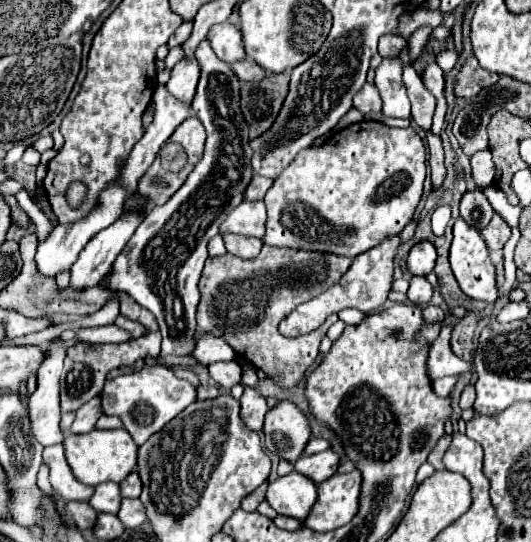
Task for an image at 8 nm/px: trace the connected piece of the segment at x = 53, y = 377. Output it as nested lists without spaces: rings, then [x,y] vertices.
[[[48,343],[46,359],[38,369],[38,389],[30,397],[30,421],[34,437],[44,445],[62,443],[66,437],[60,429],[60,373],[66,347],[62,343]]]

